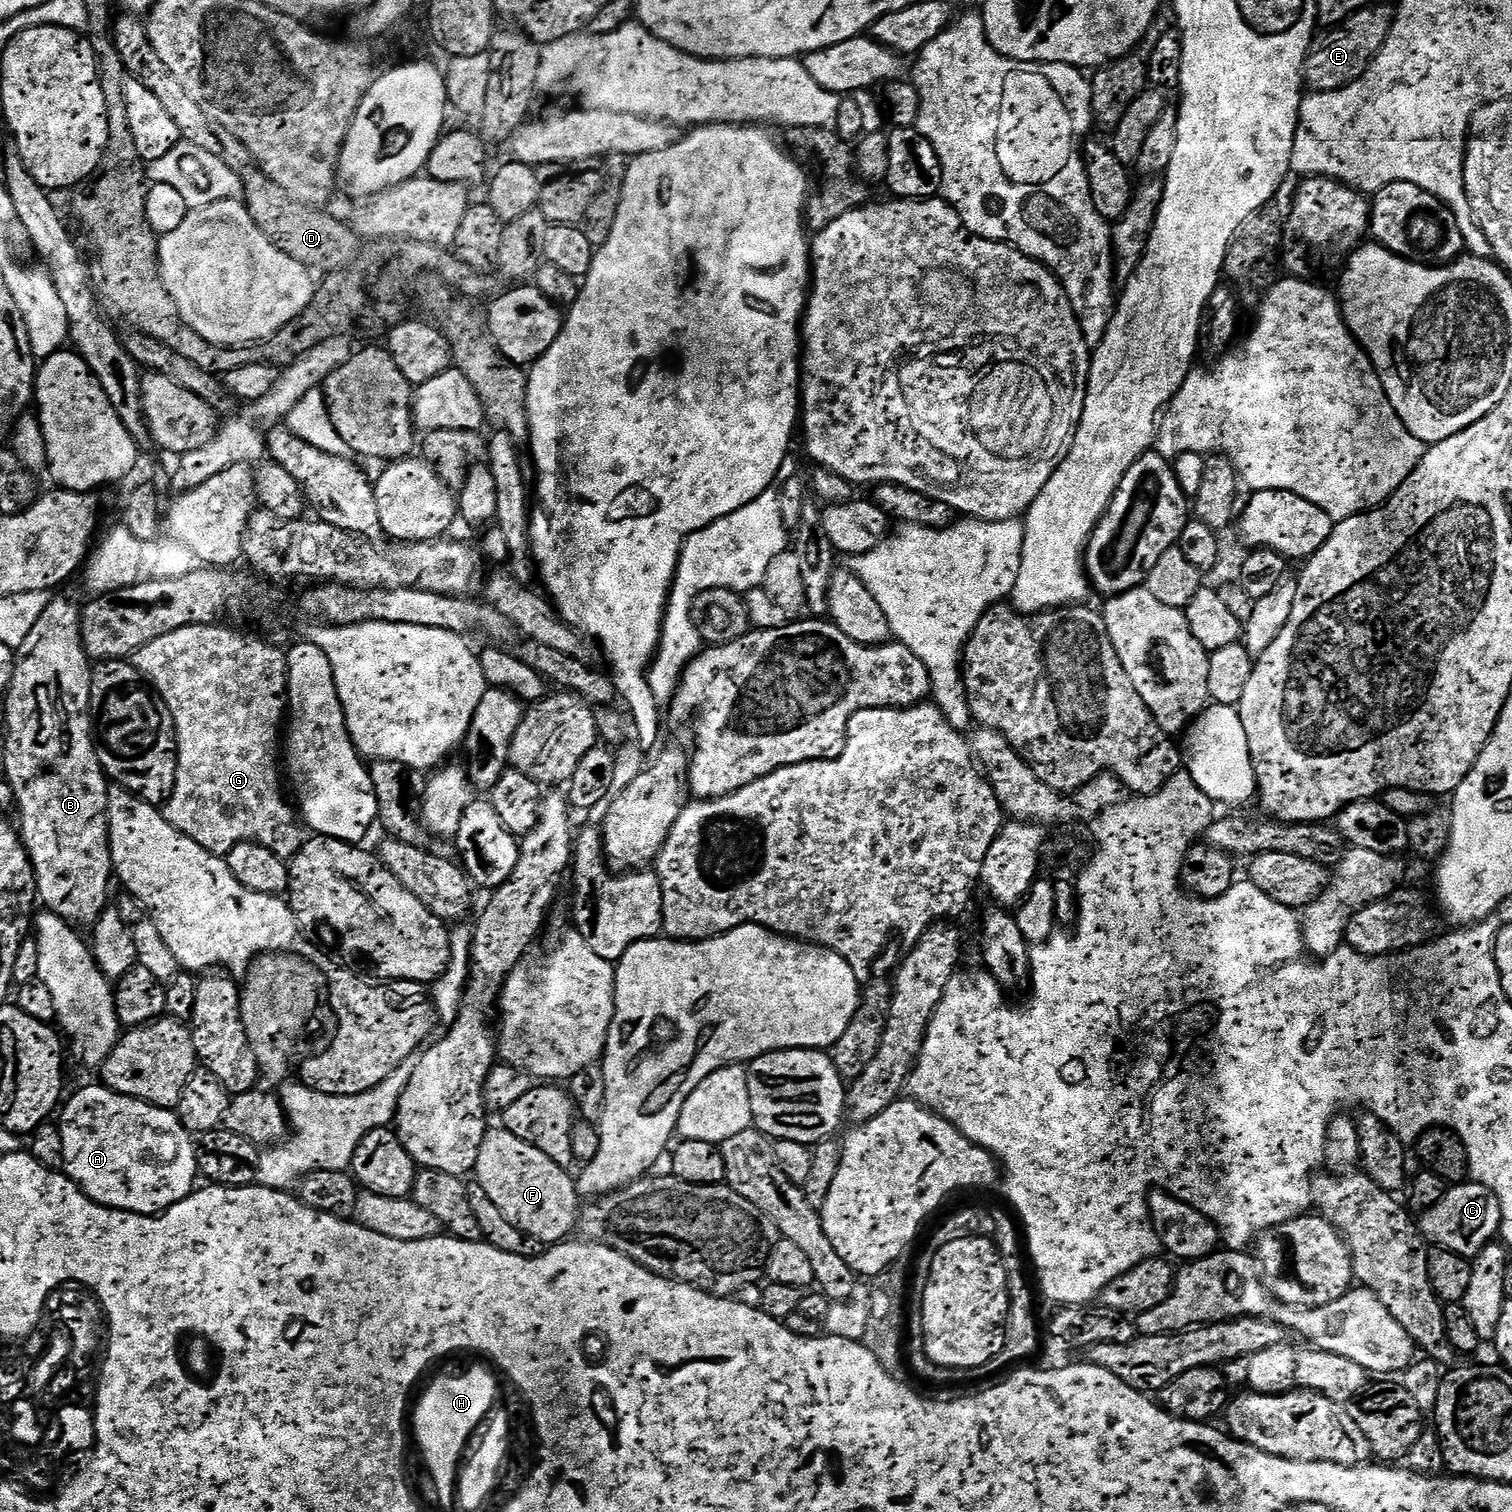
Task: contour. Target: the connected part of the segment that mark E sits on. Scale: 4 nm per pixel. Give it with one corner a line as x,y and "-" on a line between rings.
1372,2
1368,7
1357,10
1353,16
1347,16
1341,24
1321,31
1308,49
1304,63
1305,85
1313,92
1329,92
1345,88
1347,84
1357,80
1392,33
1393,15
1393,5

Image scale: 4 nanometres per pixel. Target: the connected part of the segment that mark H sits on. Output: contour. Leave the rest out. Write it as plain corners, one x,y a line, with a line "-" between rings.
480,1367
462,1374
438,1377
421,1396
412,1412
414,1440
418,1442
428,1472
434,1482
439,1502
446,1508
454,1506
459,1477
460,1458
468,1440
491,1415
491,1408
498,1394
498,1384
493,1374

